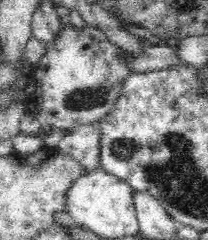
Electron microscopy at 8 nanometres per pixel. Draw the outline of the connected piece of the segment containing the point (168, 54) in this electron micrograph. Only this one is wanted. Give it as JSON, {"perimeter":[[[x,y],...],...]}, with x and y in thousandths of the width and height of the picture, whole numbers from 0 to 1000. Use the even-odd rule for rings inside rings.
{"perimeter":[[[788,179],[716,183],[702,192],[702,229],[673,242],[644,242],[630,229],[635,263],[625,283],[635,300],[697,300],[702,292],[817,288],[837,271],[894,267],[880,263],[851,204],[827,204]]]}

